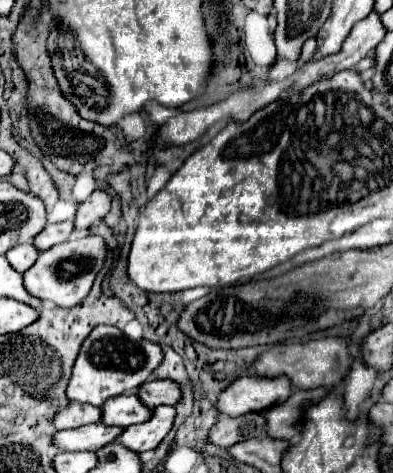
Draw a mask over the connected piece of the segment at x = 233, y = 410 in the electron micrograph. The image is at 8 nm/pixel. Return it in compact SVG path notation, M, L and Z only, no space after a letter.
M244 376L234 380L218 398L216 408L226 416L244 416L248 412L264 412L282 404L292 394L292 382L286 376Z

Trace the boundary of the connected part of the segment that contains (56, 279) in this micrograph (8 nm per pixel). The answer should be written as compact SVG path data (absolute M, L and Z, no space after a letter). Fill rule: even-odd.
M100 236L68 240L40 254L36 264L28 272L24 272L24 286L32 296L40 300L52 300L62 308L72 308L88 296L96 280L96 274L104 268L106 260L108 260L108 246Z

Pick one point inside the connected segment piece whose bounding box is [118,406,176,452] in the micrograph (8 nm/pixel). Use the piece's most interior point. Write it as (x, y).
(142, 437)

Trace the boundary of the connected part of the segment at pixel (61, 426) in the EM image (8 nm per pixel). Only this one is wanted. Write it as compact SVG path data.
M70 402L70 406L60 410L52 422L58 430L66 430L66 428L80 428L86 424L98 424L100 416L102 416L102 408L96 408L92 404Z

